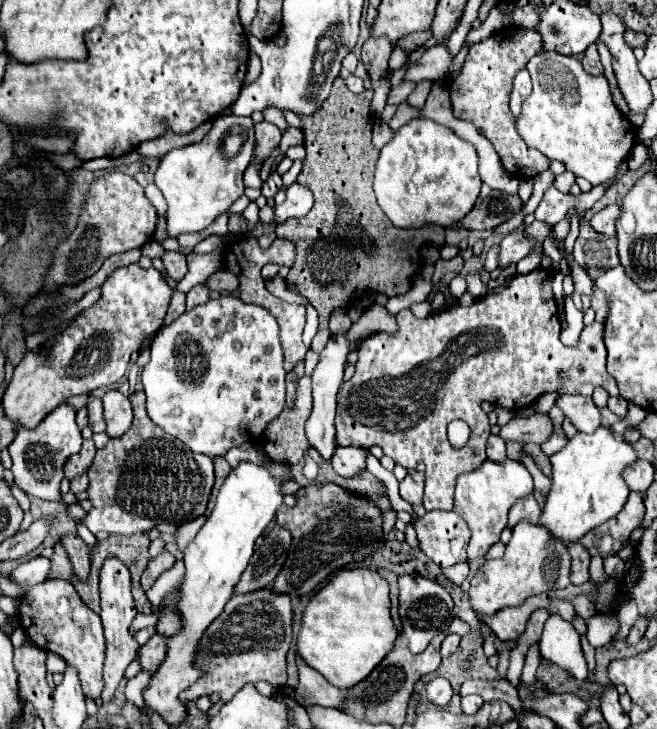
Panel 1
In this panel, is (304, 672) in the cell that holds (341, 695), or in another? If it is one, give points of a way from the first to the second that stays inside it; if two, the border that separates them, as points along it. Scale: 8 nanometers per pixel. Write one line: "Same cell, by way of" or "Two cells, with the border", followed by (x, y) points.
Same cell, by way of (322, 689)

